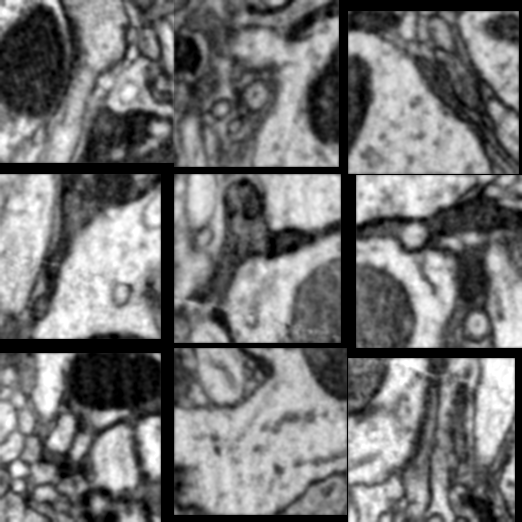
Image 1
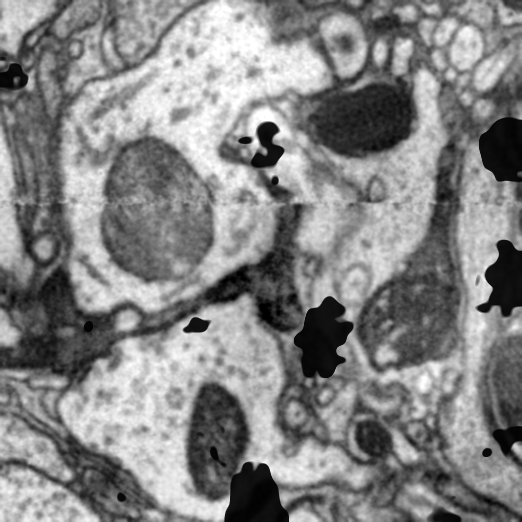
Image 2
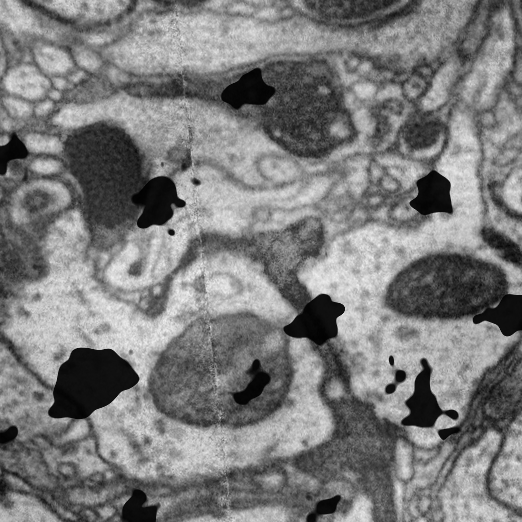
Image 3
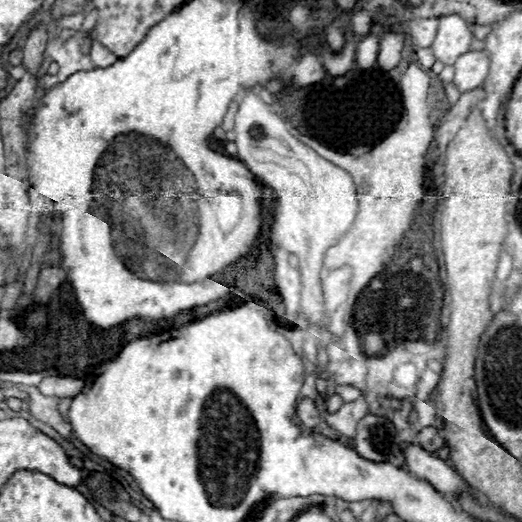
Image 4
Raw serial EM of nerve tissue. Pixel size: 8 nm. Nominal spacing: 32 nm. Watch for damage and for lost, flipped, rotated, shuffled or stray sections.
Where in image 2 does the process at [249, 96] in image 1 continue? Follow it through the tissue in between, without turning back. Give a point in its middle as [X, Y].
[296, 413]

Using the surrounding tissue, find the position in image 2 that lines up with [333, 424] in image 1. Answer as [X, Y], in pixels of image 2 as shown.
[150, 113]

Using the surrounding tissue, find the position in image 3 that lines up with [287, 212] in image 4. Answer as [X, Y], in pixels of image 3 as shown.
[214, 229]

